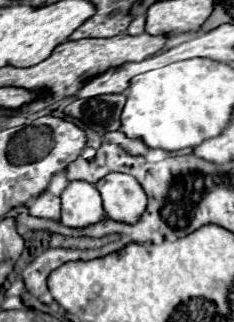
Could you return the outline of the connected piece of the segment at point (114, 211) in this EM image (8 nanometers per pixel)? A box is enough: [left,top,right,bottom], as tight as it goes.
[95,173,147,225]

